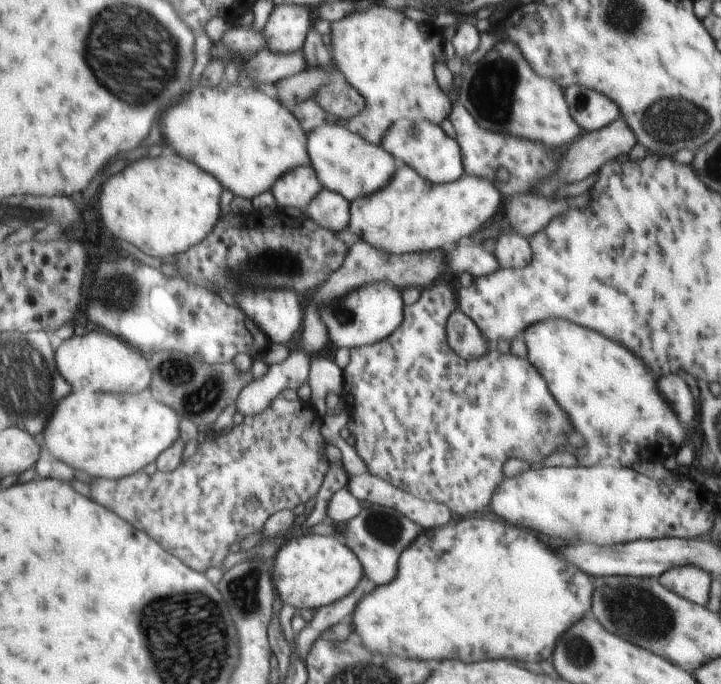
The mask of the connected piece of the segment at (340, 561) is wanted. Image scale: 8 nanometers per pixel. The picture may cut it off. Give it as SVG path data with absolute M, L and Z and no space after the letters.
M334 535L296 536L278 549L271 566L275 594L284 605L290 604L298 611L319 609L353 593L362 576L362 563L358 557L345 545L342 536Z

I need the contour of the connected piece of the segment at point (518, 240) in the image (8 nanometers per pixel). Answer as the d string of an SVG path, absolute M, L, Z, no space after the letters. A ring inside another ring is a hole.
M502 232L496 246L496 260L502 268L522 268L528 266L532 252L530 252L529 239L522 238L516 233Z

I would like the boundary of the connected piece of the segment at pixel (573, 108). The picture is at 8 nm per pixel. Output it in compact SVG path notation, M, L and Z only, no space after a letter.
M572 86L566 90L569 113L581 126L582 132L592 132L608 126L620 117L620 109L609 98L588 90L584 86Z

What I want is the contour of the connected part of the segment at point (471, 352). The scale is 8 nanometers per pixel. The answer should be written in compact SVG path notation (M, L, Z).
M459 308L448 317L447 341L465 361L482 358L492 347L482 331Z

